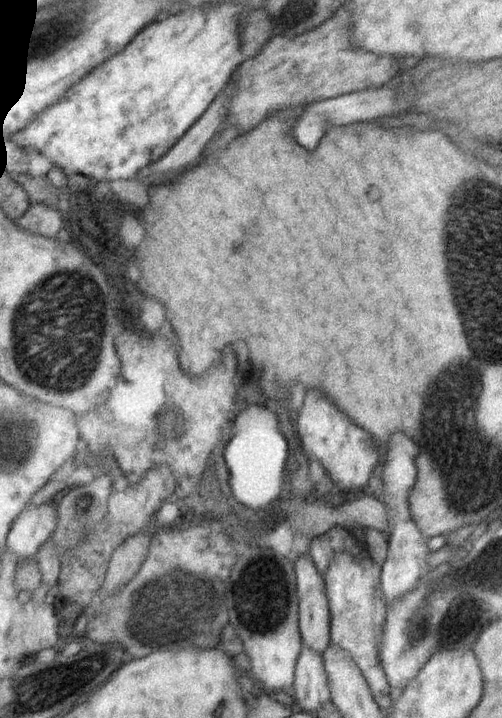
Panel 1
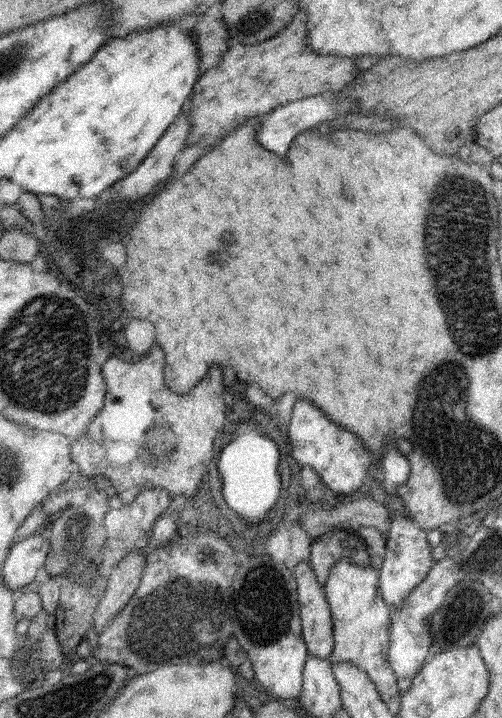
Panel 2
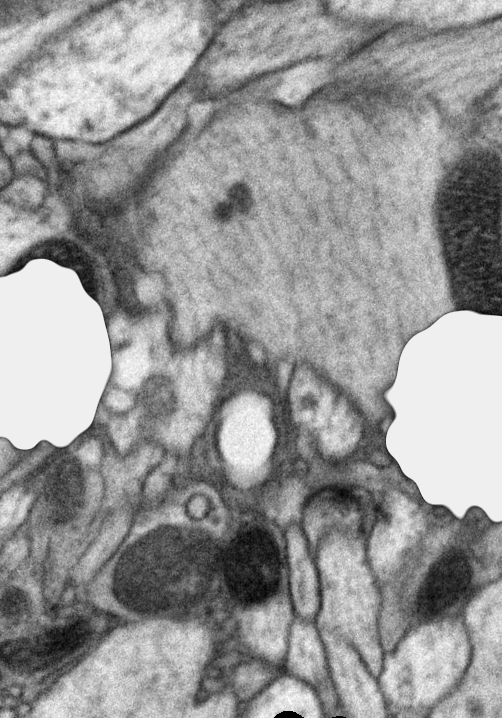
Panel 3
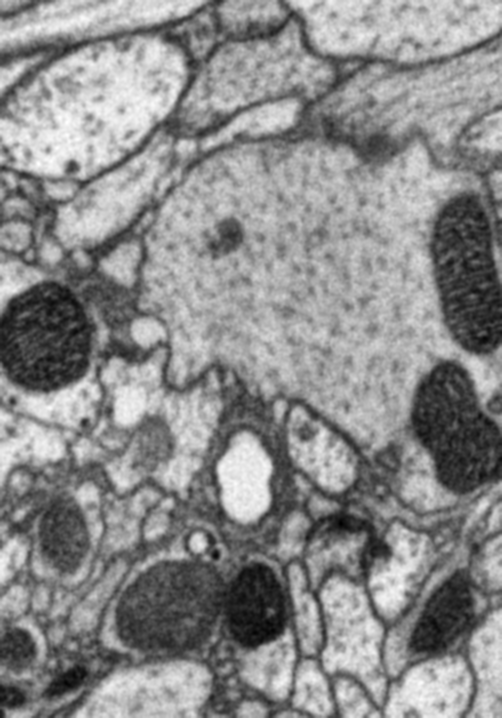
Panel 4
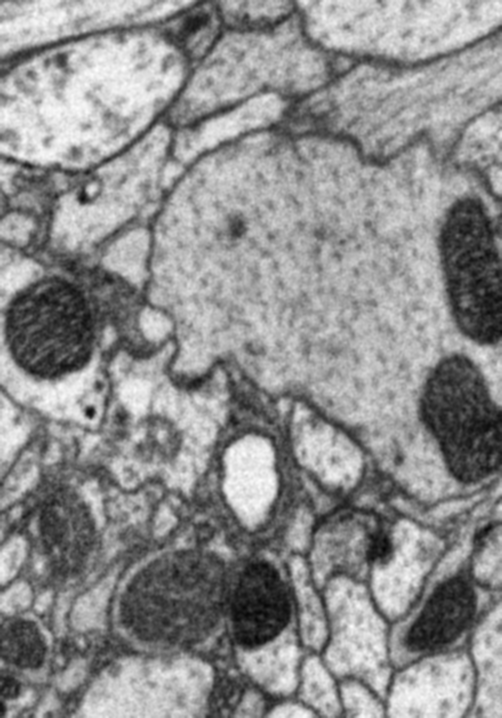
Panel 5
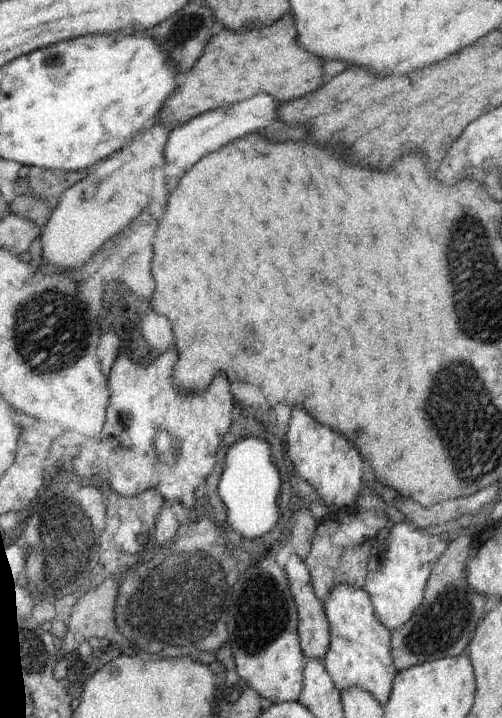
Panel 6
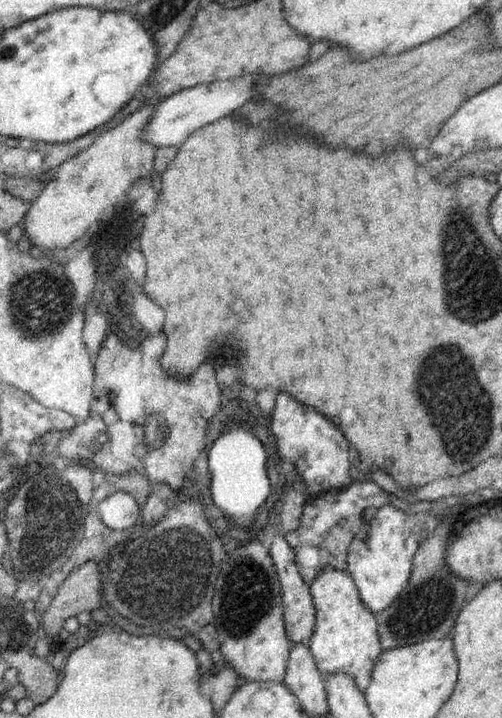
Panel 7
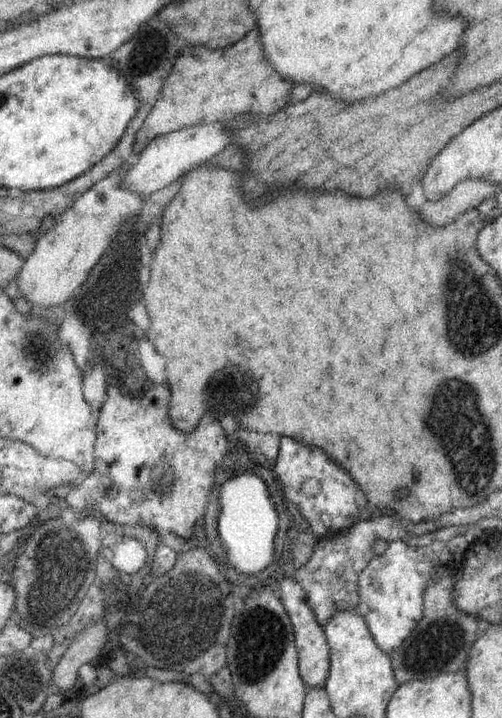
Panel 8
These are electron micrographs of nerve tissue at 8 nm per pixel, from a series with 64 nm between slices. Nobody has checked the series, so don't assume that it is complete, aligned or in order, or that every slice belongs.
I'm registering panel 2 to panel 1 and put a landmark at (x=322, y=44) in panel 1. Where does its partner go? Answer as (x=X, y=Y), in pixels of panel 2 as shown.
(x=284, y=48)

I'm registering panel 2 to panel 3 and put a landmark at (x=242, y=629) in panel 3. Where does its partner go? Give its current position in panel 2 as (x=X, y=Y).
(x=258, y=674)

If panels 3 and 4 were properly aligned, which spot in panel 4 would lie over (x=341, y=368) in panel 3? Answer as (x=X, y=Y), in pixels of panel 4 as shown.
(x=336, y=399)

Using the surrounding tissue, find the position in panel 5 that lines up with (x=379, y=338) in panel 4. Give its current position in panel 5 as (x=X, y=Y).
(x=384, y=328)

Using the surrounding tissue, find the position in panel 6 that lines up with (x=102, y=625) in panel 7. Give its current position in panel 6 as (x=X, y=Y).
(x=118, y=652)

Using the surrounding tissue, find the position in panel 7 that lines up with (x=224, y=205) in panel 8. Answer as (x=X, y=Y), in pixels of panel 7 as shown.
(x=230, y=166)

